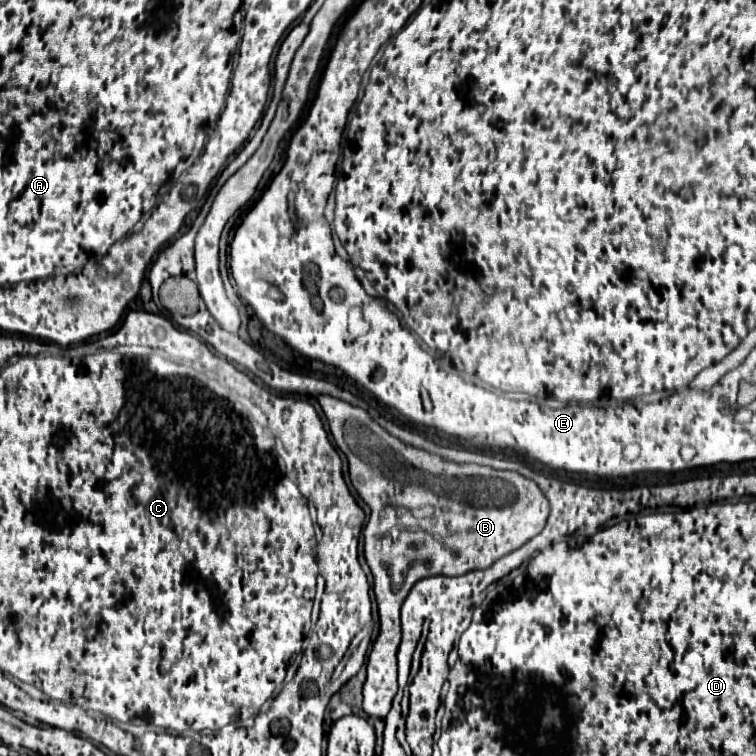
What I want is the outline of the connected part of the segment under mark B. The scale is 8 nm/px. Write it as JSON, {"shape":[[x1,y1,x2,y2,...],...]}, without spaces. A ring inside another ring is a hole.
{"shape":[[318,396,318,402,328,418,330,432,338,444,338,448,346,454,350,466,350,480,362,500,370,506,372,514,368,524,364,526,364,556,374,576,374,596,380,612,380,634,372,644,368,656,368,676,364,682,364,710,372,718,384,718,390,712,392,698,396,696,398,682,396,682,396,652,400,646,400,606,420,578,428,576,460,576,470,570,482,570,492,566,502,556,518,550,524,542,540,534,546,524,550,506,538,486,520,476,518,472,508,470,494,470,488,466,478,464,456,464,442,460,436,454,406,446,398,438,384,432,362,408,354,408,344,400,332,396],[410,502,424,502,422,506,438,506,432,516,416,518,410,510,404,510,396,504]]}

